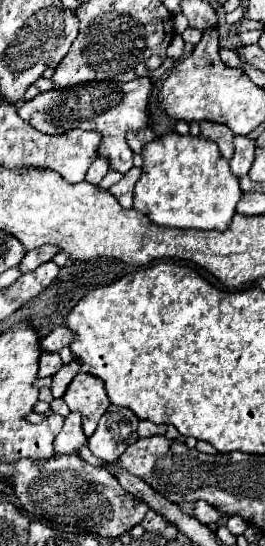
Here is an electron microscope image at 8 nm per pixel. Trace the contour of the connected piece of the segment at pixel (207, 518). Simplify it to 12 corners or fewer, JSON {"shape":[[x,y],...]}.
{"shape":[[208,502],[194,504],[194,518],[202,524],[218,522],[220,514]]}

